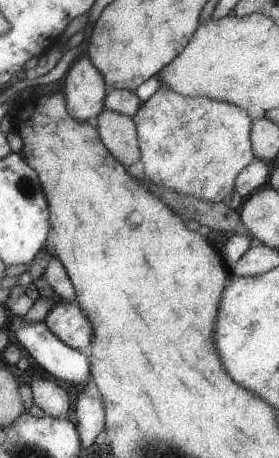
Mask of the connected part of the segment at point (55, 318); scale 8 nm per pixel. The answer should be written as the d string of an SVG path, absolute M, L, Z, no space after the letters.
M59 302L43 320L62 342L82 350L93 342L93 323L77 302Z

